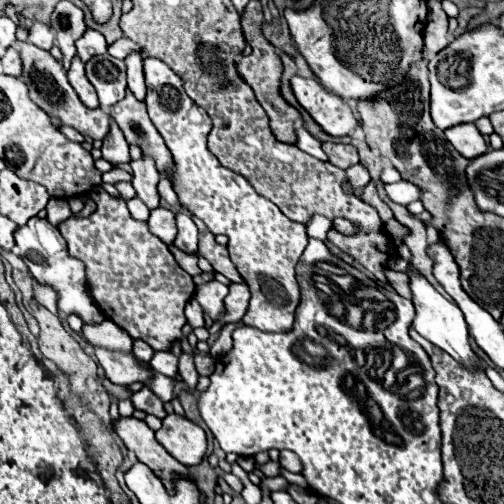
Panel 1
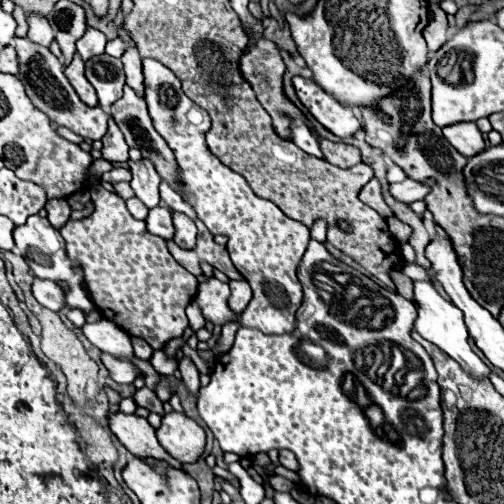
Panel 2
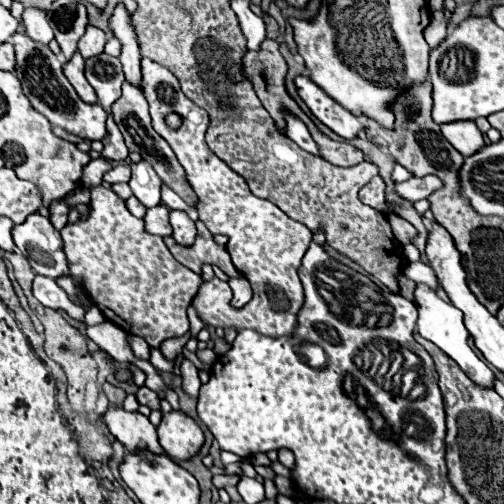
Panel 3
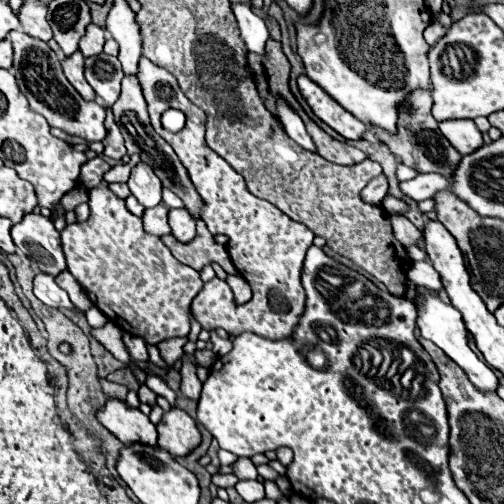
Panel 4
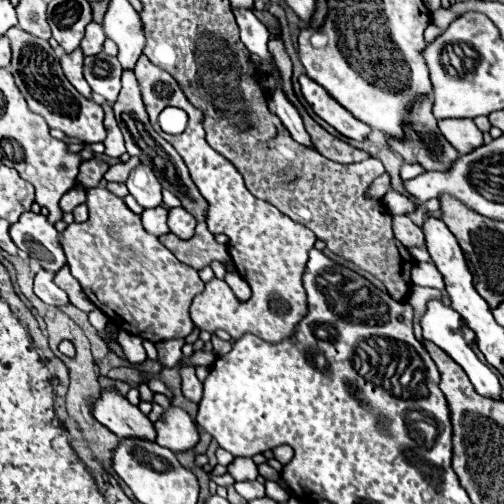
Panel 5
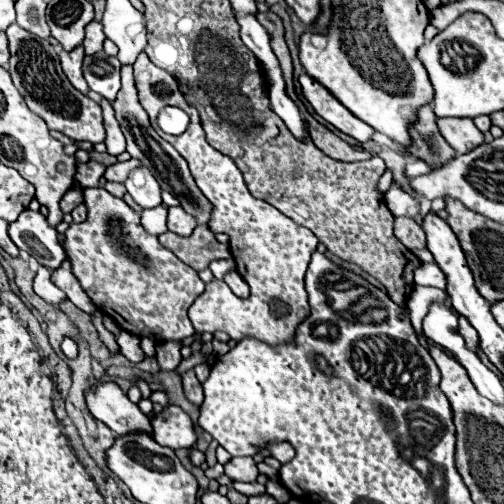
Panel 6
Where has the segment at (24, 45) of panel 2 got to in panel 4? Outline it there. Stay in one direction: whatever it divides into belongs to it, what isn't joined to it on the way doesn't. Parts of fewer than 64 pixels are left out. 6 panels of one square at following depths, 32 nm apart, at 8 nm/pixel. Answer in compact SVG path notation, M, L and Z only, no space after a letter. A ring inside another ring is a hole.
M22 30L10 32L8 38L14 46L14 66L10 68L10 72L16 76L22 94L30 102L30 108L34 112L42 114L48 120L50 126L62 128L64 132L68 132L72 136L80 136L86 142L104 140L104 136L106 136L106 128L104 128L106 110L96 102L86 102L72 88L72 84L66 80L66 76L62 72L58 56L50 50L50 46L42 40L36 40L36 38L28 36Z

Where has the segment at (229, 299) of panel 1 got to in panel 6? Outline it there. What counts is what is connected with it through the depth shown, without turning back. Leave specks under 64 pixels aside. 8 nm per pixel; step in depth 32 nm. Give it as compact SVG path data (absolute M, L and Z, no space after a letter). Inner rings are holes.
M236 270L228 272L228 274L224 276L224 282L232 288L232 292L234 292L238 298L248 298L248 296L250 296L250 288L248 288L246 280L244 280Z

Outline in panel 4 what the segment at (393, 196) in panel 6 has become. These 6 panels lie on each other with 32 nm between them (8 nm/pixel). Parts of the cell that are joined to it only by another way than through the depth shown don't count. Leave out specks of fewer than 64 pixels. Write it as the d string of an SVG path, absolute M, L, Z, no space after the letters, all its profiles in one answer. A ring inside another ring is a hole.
M386 196L384 198L384 210L388 212L388 214L400 214L402 210L406 210L408 206L402 202L402 200L398 200L398 198L392 198L392 196Z

